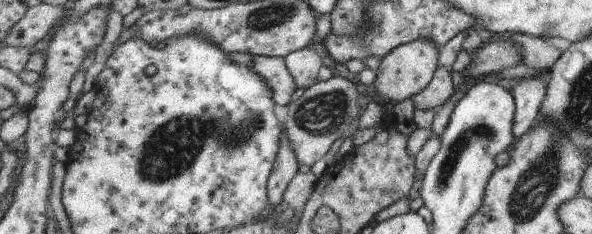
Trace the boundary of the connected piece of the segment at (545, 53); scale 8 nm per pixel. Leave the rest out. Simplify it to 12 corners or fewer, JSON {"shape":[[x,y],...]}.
{"shape":[[512,33],[525,47],[523,63],[550,69],[562,55],[548,40]]}

